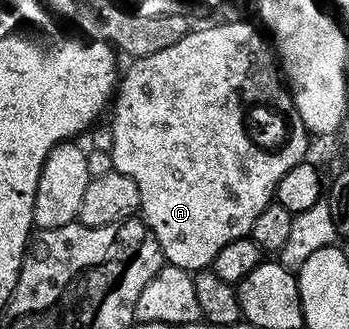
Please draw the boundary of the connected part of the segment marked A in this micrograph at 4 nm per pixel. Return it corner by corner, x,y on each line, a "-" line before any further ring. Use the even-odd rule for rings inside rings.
227,21
224,25
207,25
204,29
192,28
184,37
177,39
173,47
165,47
165,51
157,51
153,55
134,58
130,62
127,74
124,77
122,74
118,82
117,92
113,98
115,114
109,118
113,131
113,147
110,154
114,172
129,175
129,179
137,183
137,191
141,191
139,207
142,220
146,221
153,231
163,252
164,262
168,265
176,265
188,271
206,270
213,263
217,251
225,247
225,243
233,243
233,239
241,239
250,234
253,219
257,219
257,215
261,215
261,211
265,211
265,207
272,204
281,175
285,175
289,167
308,156
309,134
305,123
301,123
301,111
297,111
293,103
290,88
285,87
276,54
268,38
260,33
247,21

